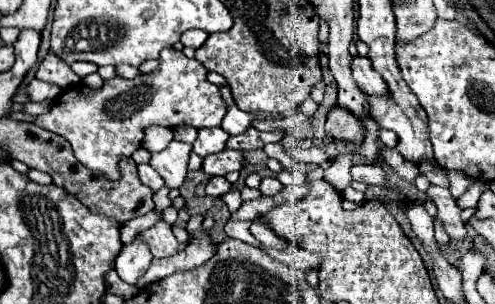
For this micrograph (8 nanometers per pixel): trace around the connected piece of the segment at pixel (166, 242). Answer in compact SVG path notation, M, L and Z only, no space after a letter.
M158 221L154 227L142 231L138 237L150 245L150 251L154 257L170 257L170 255L184 251L184 247L186 247L186 243L180 243L174 237L174 233L166 221Z

